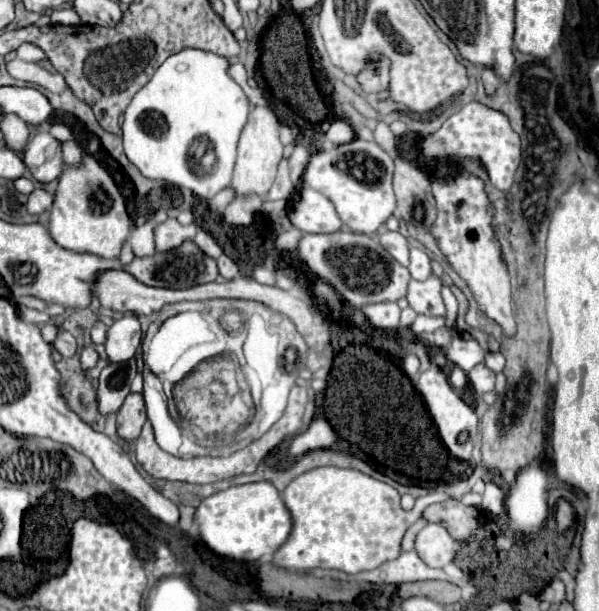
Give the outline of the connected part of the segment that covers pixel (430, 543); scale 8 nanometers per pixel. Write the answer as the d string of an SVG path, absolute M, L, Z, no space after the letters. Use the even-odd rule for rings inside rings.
M428 523L416 537L416 553L430 567L444 567L454 561L458 551L458 541L436 523Z

